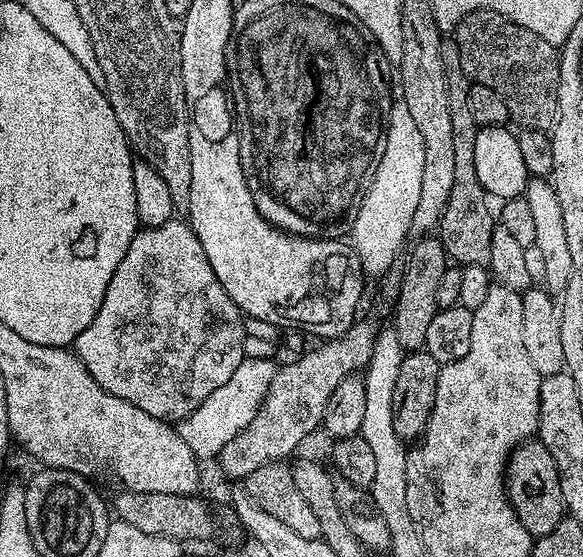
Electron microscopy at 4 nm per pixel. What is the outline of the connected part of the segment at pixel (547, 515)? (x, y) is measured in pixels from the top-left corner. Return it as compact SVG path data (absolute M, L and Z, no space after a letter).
M525 442L508 456L504 481L514 511L520 515L522 525L528 527L533 537L550 533L550 529L554 529L554 525L558 525L558 521L565 518L562 481L550 450L542 442Z

